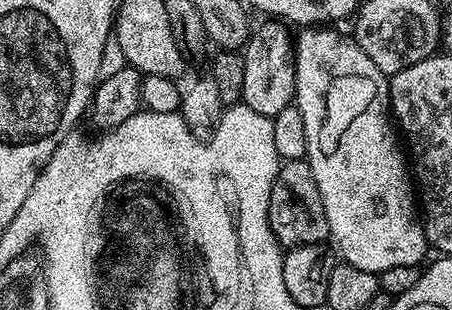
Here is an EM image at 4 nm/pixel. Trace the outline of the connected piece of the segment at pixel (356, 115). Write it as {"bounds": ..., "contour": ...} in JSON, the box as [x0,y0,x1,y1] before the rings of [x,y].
{"bounds":[294,25,428,273],"contour":[[[310,25],[299,30],[302,32],[299,35],[297,32],[294,39],[294,98],[300,117],[304,117],[305,160],[310,164],[312,177],[316,177],[324,201],[330,239],[336,251],[338,246],[337,254],[345,262],[356,265],[356,269],[380,273],[395,265],[418,267],[428,252],[428,244],[416,206],[412,171],[392,122],[389,78],[372,65],[368,53],[364,53],[349,34],[341,35],[330,30],[334,29],[326,25]]]}

